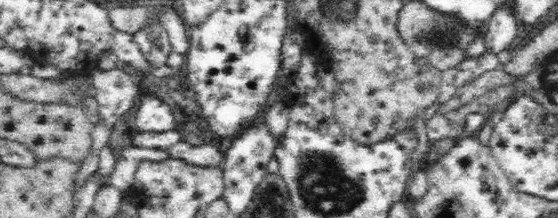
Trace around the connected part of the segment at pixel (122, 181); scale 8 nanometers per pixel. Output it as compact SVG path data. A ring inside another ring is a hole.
M128 146L122 150L122 156L116 161L116 166L110 173L110 183L124 194L131 194L135 169L141 159L161 161L169 158L171 158L169 149Z

